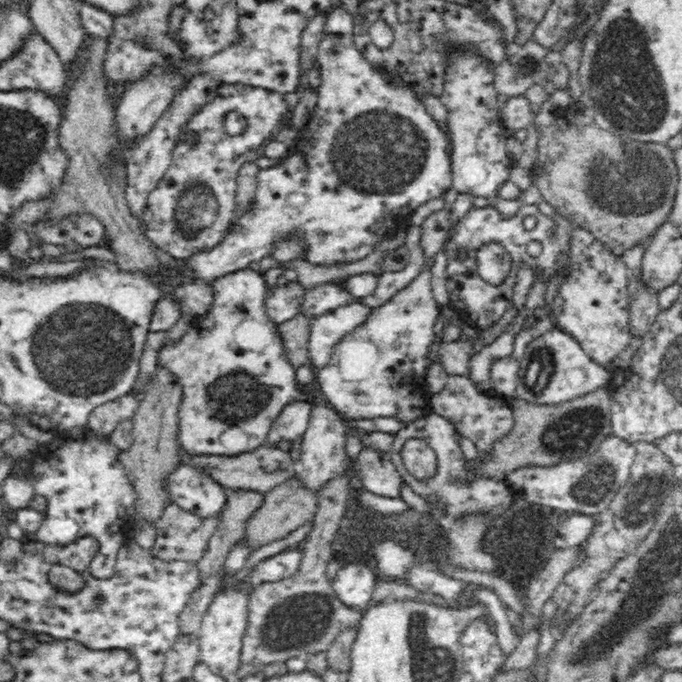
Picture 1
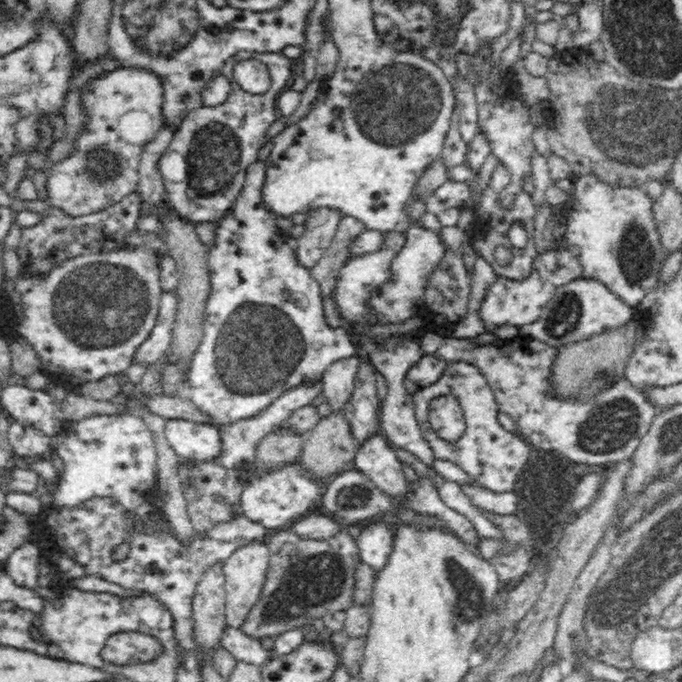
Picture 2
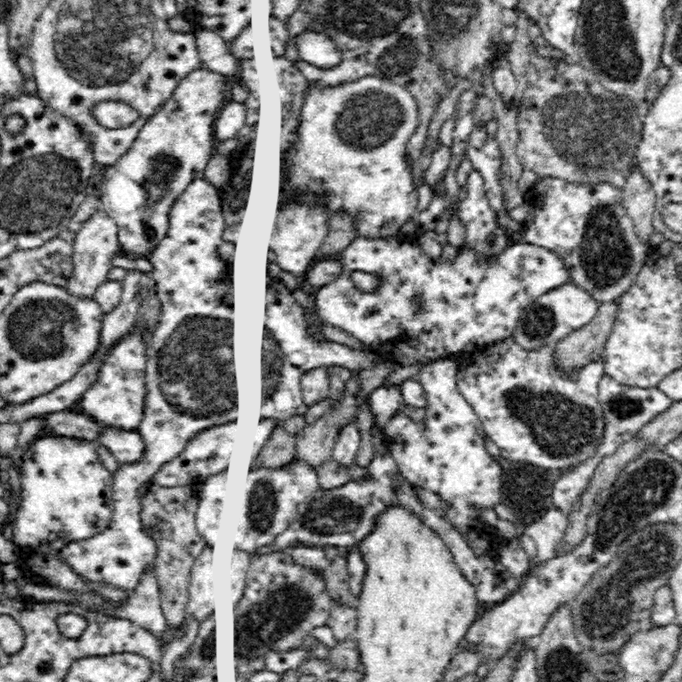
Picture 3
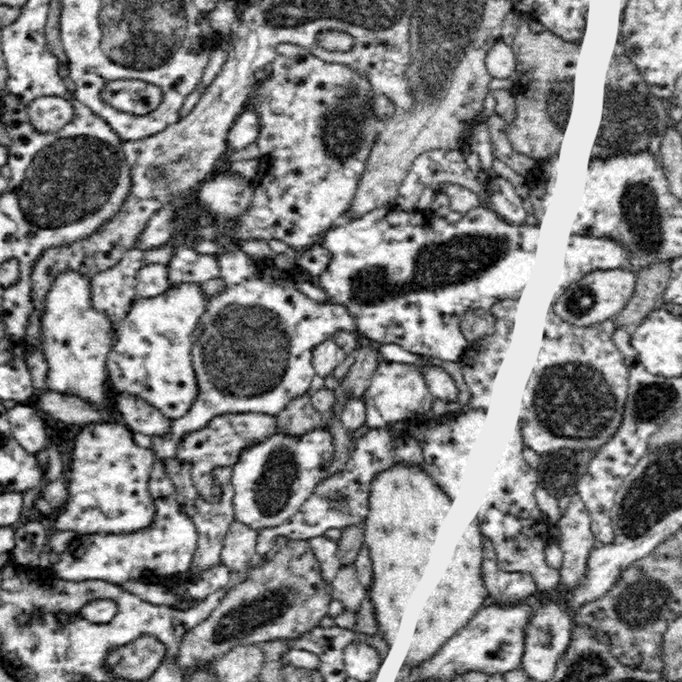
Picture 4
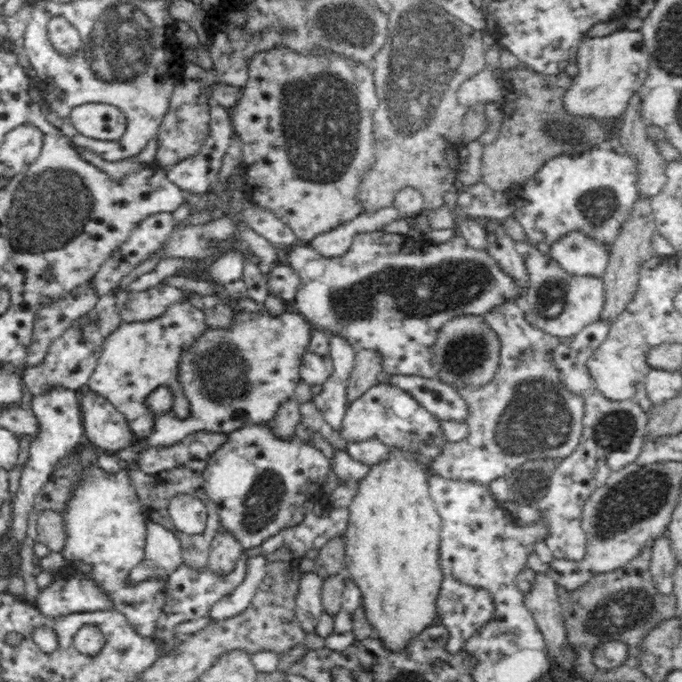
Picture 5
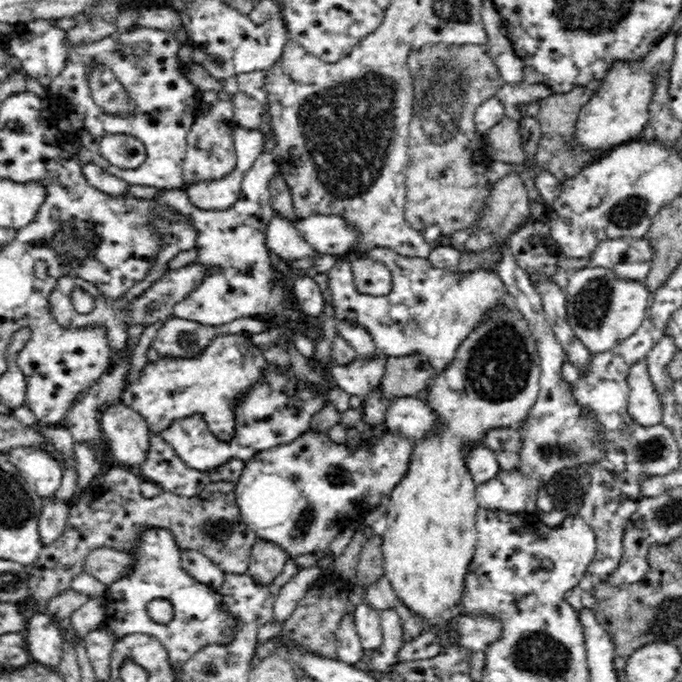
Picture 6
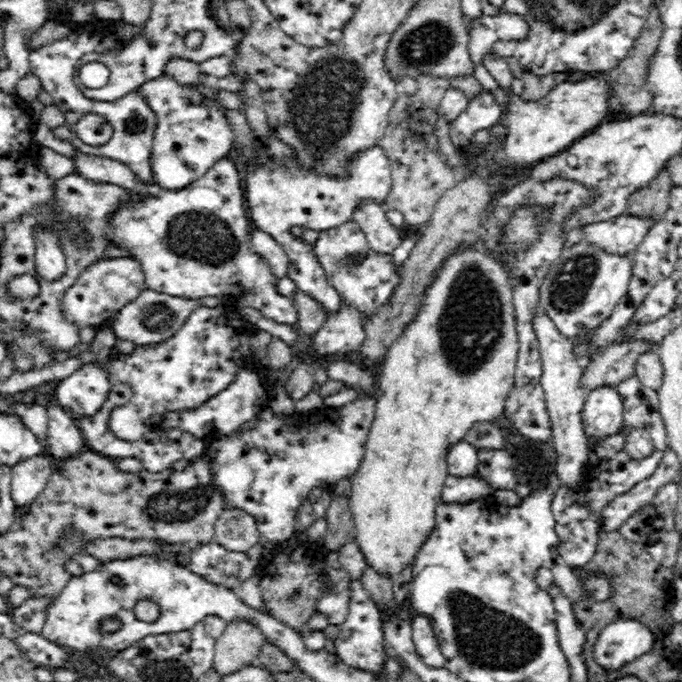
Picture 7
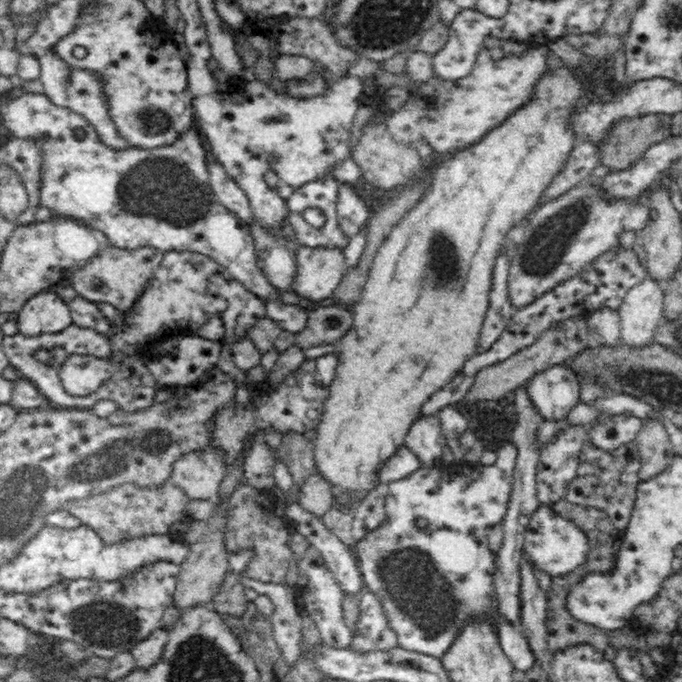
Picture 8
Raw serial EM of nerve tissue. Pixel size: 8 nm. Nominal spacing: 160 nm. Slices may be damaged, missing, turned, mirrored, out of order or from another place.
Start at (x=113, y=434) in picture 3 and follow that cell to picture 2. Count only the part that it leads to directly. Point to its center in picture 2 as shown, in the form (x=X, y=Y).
(x=194, y=442)

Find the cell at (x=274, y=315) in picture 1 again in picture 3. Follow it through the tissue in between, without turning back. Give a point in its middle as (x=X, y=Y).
(x=295, y=233)

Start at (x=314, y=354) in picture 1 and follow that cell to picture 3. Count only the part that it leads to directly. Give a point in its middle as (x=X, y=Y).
(x=463, y=302)

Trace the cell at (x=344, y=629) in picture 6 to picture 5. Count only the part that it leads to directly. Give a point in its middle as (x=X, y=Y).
(x=309, y=612)

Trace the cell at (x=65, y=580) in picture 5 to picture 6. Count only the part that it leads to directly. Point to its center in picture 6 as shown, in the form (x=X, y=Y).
(x=99, y=643)

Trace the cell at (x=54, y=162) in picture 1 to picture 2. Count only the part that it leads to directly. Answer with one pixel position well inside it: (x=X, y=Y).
(x=15, y=92)

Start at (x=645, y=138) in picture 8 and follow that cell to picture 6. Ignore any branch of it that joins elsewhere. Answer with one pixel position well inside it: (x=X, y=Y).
(x=668, y=237)

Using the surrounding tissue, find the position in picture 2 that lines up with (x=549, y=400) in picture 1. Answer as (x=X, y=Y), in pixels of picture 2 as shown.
(x=569, y=350)

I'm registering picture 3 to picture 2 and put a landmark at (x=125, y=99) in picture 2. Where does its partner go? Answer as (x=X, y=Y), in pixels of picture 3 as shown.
(x=64, y=121)

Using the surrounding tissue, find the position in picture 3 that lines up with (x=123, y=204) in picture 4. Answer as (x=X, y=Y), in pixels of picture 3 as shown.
(x=90, y=222)

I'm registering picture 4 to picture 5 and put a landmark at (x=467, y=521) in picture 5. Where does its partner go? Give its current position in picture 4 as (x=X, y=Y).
(x=506, y=504)

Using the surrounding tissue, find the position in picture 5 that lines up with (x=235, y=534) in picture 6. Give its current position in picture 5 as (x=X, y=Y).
(x=199, y=510)

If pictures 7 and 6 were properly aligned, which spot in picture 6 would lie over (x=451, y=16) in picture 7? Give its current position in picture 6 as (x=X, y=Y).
(x=475, y=34)

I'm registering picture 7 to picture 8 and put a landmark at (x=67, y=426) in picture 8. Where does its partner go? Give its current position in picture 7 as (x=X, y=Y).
(x=109, y=475)

